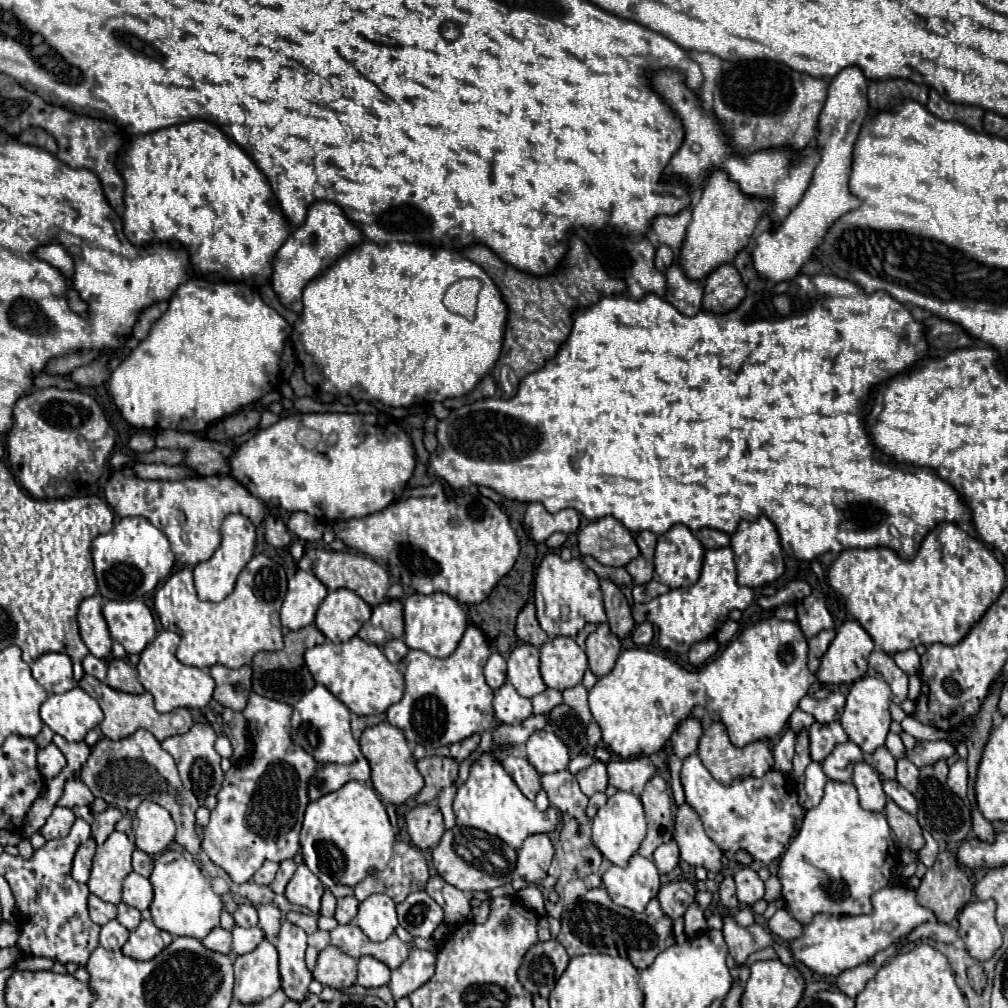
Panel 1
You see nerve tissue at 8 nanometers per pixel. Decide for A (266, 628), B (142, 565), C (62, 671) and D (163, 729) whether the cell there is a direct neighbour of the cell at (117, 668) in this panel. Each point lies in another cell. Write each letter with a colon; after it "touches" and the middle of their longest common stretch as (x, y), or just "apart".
A: apart
B: apart
C: apart
D: touches (121, 691)

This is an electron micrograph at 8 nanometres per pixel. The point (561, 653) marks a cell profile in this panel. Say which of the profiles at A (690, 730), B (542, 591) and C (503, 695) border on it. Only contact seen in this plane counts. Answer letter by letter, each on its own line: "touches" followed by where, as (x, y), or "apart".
A: apart
B: touches (563, 635)
C: apart

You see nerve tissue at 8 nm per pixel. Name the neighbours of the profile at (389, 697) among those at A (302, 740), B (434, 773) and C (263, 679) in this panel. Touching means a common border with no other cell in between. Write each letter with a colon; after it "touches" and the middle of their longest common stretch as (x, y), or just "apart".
A: touches (334, 695)
B: apart
C: touches (305, 662)

